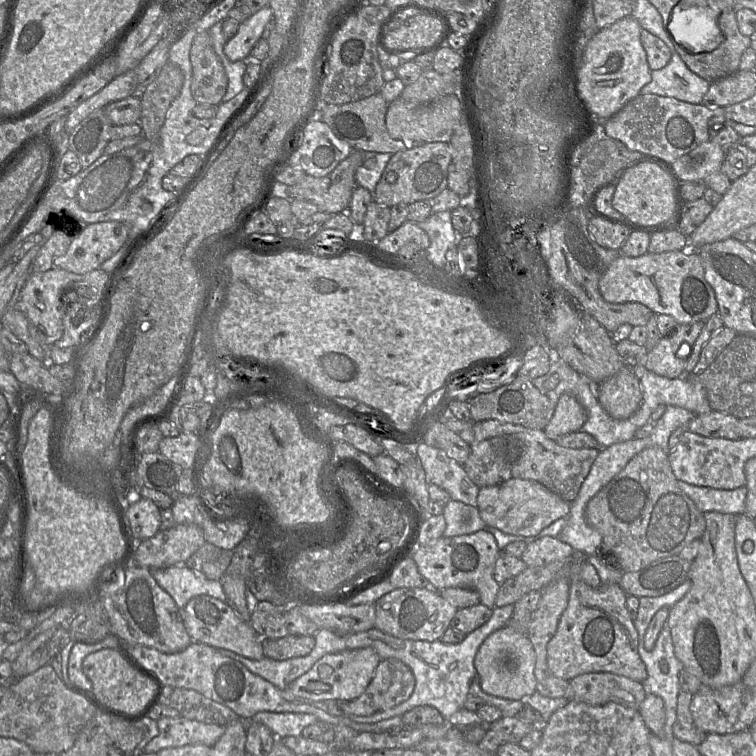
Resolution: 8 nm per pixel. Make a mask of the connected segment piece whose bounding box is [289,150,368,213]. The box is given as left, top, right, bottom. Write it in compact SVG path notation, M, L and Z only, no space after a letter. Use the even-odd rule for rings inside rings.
M352 150L350 155L343 161L341 161L337 167L328 175L324 177L313 177L311 175L305 175L304 178L297 184L289 186L289 199L306 200L314 203L318 206L319 211L329 213L347 212L352 197L352 193L356 187L358 187L355 180L355 173L358 167L363 163L363 152L368 151L357 151Z

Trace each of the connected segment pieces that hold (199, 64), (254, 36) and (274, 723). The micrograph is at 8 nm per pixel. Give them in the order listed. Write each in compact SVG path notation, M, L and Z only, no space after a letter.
M208 31L198 32L194 38L190 60L192 65L191 91L198 104L219 105L226 94L228 78L216 55Z
M268 5L240 23L237 33L224 46L226 57L231 62L246 60L256 42L263 37L265 31L267 33L272 20L273 11Z
M261 711L252 720L267 726L278 739L286 736L300 736L303 729L318 721L309 713Z

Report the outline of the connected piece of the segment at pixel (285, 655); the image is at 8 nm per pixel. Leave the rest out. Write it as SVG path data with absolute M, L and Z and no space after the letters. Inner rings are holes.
M292 635L278 639L262 639L265 657L274 660L287 660L289 658L305 656L315 646L315 638L311 635Z

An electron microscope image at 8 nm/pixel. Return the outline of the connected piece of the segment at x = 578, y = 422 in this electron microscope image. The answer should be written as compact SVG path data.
M562 394L544 432L548 438L555 441L562 435L580 431L586 419L587 413L576 398Z

